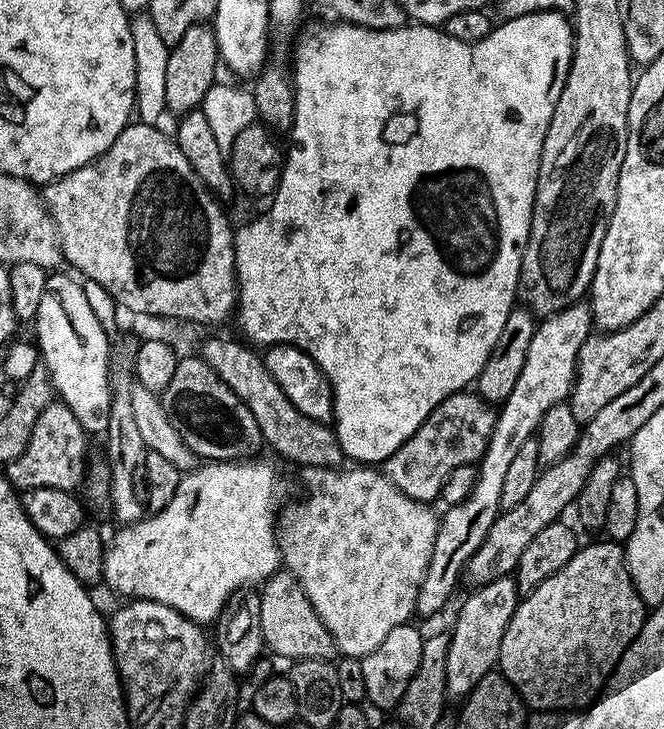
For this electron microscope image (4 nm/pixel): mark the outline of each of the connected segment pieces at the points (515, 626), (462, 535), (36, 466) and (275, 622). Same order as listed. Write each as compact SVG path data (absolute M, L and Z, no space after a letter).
M619 543L588 544L577 549L574 558L562 566L546 582L527 593L519 601L503 635L499 667L501 675L520 694L520 699L532 710L576 710L579 704L588 706L601 695L616 663L642 630L646 605L632 584L632 574L626 563L626 552Z
M587 303L571 304L566 310L558 310L553 316L543 317L530 338L530 350L526 353L526 362L510 398L499 405L496 425L484 455L478 461L476 482L460 504L453 504L442 516L436 530L436 540L432 544L432 557L428 562L420 589L416 595L415 611L424 616L432 616L444 608L444 603L452 596L456 588L456 579L462 576L462 569L468 559L482 546L490 526L494 526L502 509L502 478L510 470L510 462L521 455L524 443L533 439L540 427L540 419L550 406L565 403L569 399L572 384L576 380L576 359L582 350L582 342L593 335L592 309Z
M53 402L38 418L30 434L26 450L6 466L8 481L17 490L29 488L61 488L73 491L76 483L84 476L84 455L88 452L88 440L84 437L85 425L72 409L63 402Z
M277 570L263 581L264 589L260 592L260 621L258 627L264 635L264 643L273 648L280 656L289 656L289 661L298 660L332 660L337 655L336 643L326 630L326 626L318 618L314 606L306 598L302 586L296 577L287 570Z

